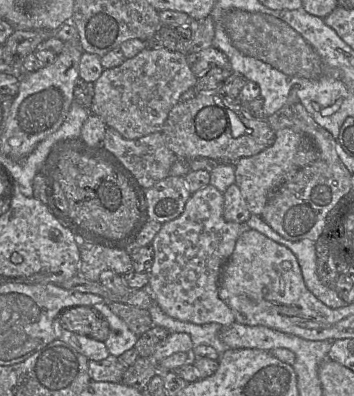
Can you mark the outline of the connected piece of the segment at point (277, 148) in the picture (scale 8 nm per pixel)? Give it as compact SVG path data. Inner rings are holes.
M284 128L275 131L275 141L270 147L235 162L235 183L240 188L250 212L261 216L272 194L299 169L311 163L315 159L315 152L313 144L304 134Z

